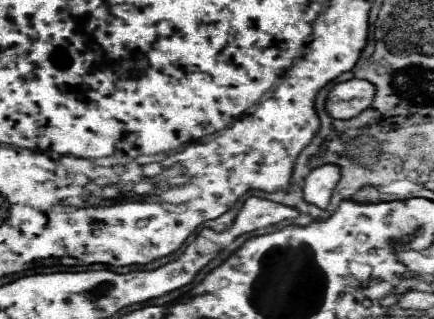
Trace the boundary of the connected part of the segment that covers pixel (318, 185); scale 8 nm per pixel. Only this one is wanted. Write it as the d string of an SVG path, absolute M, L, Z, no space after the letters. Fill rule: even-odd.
M327 163L321 165L317 169L313 169L307 177L305 177L305 185L303 185L303 199L307 203L313 203L321 209L325 209L329 205L333 187L337 185L341 177L341 167Z

